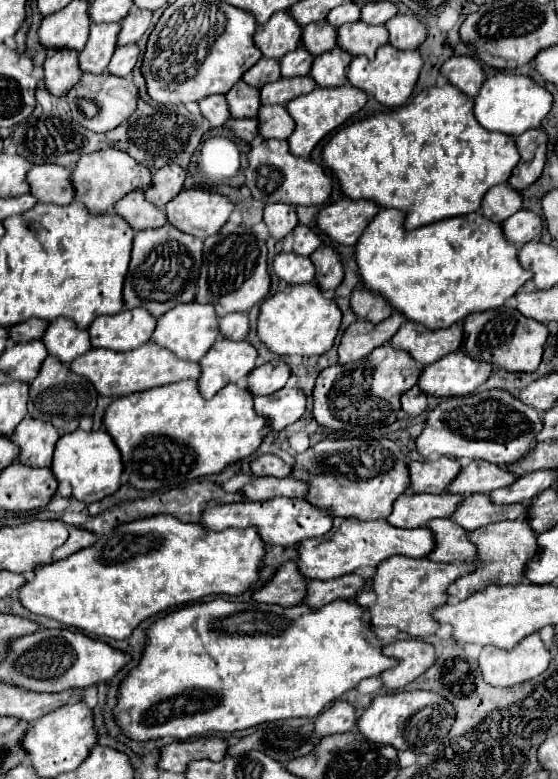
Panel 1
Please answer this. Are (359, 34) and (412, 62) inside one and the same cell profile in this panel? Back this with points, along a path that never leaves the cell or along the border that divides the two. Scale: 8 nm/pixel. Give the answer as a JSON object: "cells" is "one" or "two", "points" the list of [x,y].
{"cells":"two","points":[[353,57],[366,55],[368,59],[372,60],[376,56],[378,47],[389,42]]}

